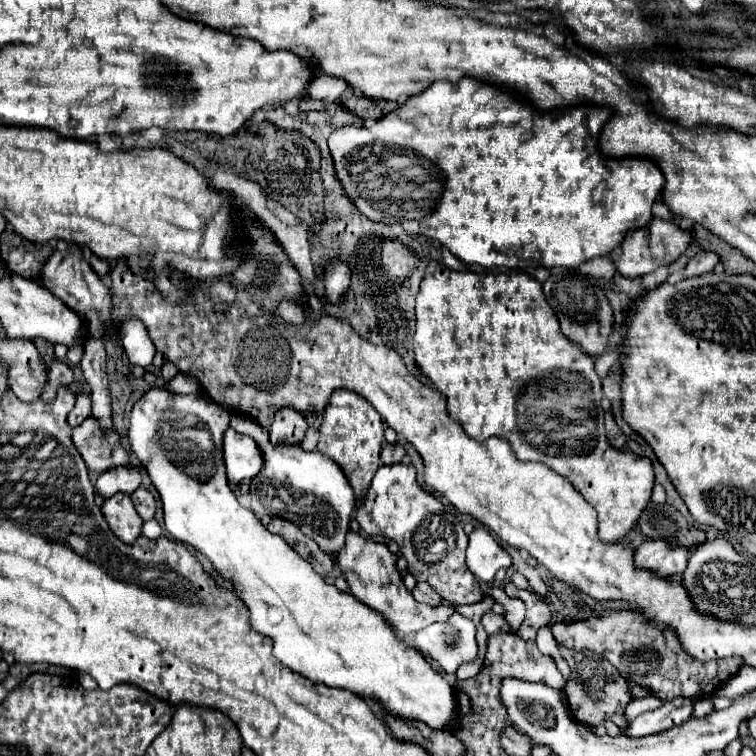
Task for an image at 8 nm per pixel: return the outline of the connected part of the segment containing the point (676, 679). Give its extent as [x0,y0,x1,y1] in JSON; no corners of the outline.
[553,610,741,700]

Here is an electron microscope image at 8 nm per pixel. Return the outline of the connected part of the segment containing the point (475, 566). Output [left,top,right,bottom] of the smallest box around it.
[467,528,511,582]

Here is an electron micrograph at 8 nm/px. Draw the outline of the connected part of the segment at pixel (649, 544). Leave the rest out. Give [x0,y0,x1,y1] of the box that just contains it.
[635,540,689,576]

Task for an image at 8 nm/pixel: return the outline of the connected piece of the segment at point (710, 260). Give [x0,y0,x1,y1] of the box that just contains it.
[685,252,717,278]

